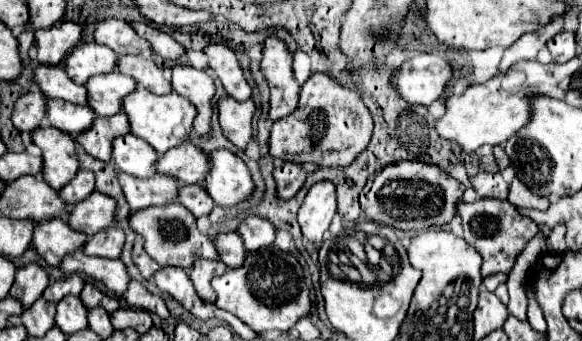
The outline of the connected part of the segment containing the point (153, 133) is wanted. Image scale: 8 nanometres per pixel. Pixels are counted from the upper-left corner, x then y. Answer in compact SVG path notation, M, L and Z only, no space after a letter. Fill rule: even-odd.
M136 88L132 94L128 94L124 98L122 104L124 104L124 112L130 118L132 134L146 140L150 146L154 146L154 150L158 154L164 154L170 148L180 146L182 142L188 140L188 136L192 132L192 122L196 118L196 106L188 104L188 100L178 96L176 92L156 96L156 94L148 92L146 88Z

